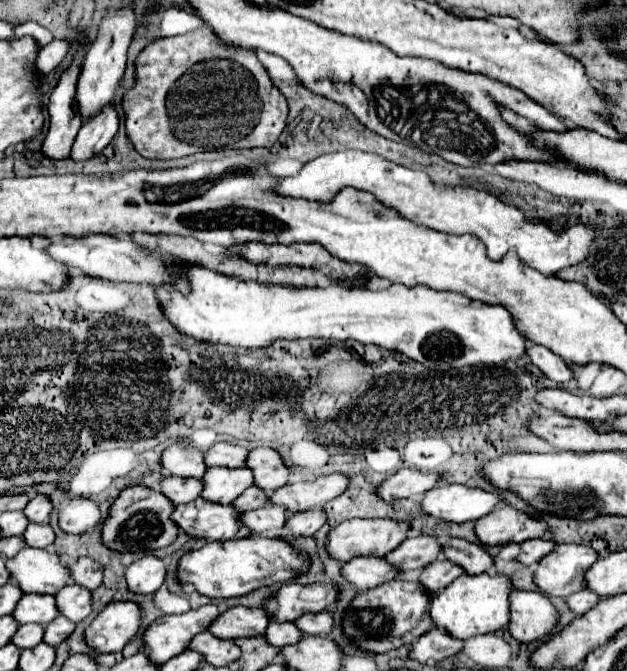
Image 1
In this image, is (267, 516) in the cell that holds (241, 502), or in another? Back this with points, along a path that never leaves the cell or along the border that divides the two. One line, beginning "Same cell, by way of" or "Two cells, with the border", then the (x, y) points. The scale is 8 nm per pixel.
Two cells, with the border (243, 512), (251, 511), (254, 509), (261, 509), (262, 507), (267, 507), (271, 502)

